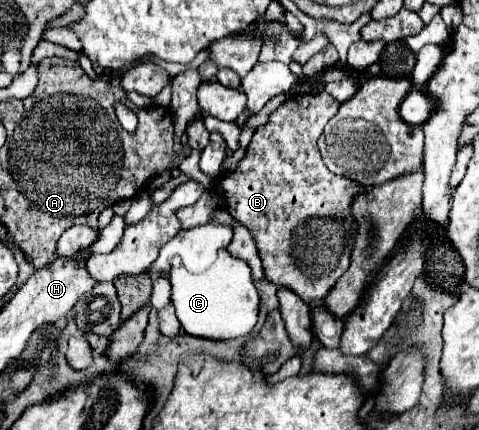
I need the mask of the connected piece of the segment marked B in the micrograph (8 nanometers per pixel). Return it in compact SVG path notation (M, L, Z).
M326 91L316 95L290 97L270 115L266 125L256 129L248 145L248 155L240 161L238 169L216 179L214 183L218 199L226 205L228 213L252 233L260 251L266 279L276 283L278 287L288 287L304 303L322 301L328 295L338 277L348 269L356 239L358 223L354 221L354 217L350 219L348 209L352 199L362 195L364 187L354 183L352 179L330 173L316 145L318 137L324 131L324 125L334 113L338 113L338 107L340 103L332 99L332 95L326 95Z

